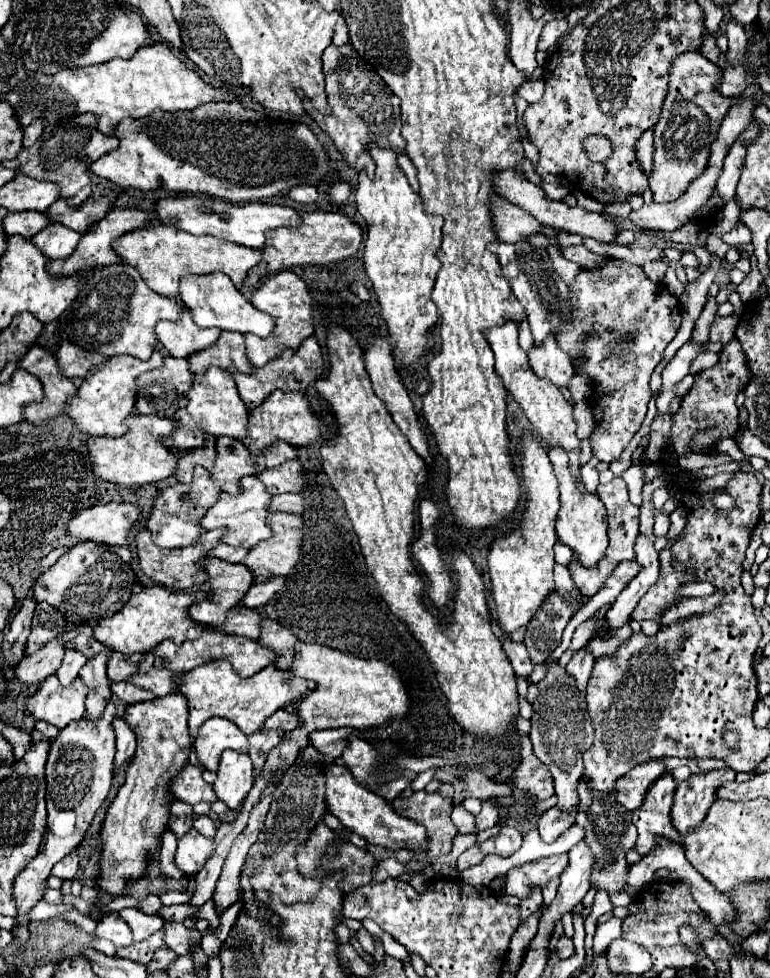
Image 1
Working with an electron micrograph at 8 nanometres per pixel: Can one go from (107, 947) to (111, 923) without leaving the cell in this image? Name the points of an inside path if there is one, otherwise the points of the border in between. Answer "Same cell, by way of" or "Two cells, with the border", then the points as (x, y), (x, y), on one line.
Two cells, with the border (93, 936), (112, 941), (117, 948)

